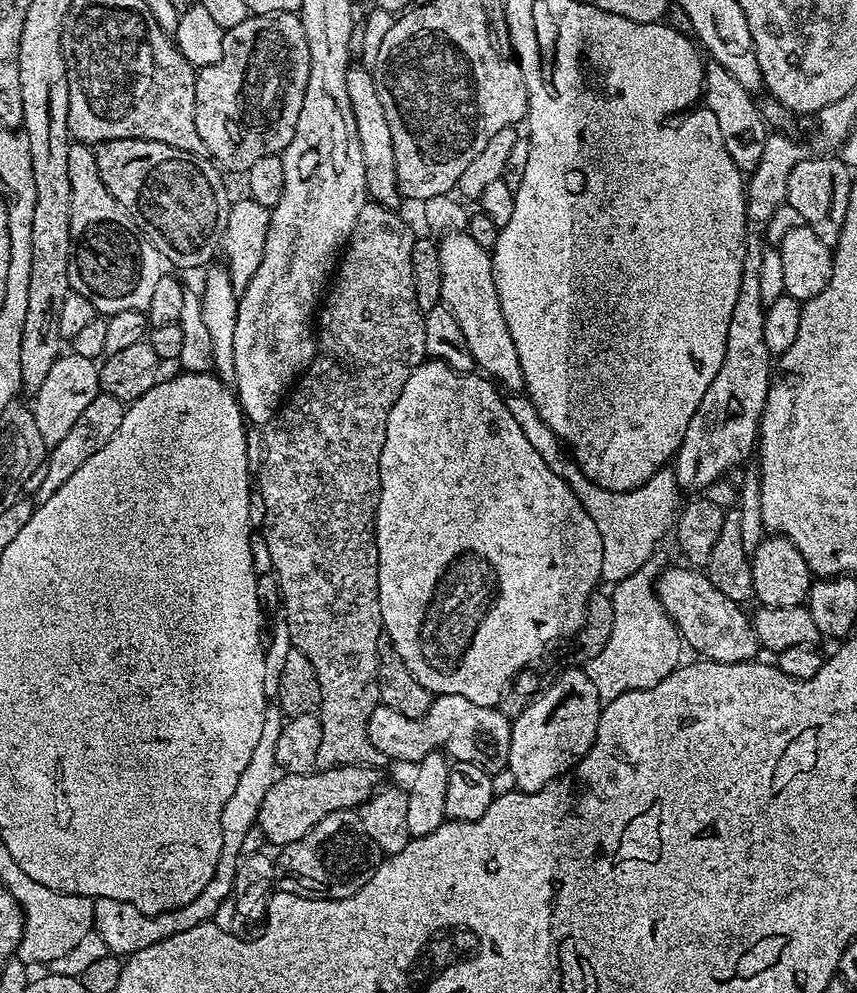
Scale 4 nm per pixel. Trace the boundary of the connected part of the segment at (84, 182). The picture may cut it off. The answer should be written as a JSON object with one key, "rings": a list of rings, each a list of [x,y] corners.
{"rings":[[[70,143],[70,274],[71,291],[90,298],[97,313],[105,317],[122,310],[143,312],[150,306],[154,285],[162,275],[162,257],[150,243],[139,224],[123,206],[106,190],[98,172],[95,151],[89,145]]]}

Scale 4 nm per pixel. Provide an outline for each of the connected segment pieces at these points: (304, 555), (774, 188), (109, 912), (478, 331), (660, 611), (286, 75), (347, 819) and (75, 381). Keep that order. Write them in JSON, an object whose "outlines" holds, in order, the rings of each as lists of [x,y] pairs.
{"outlines":[[[[365,202],[362,210],[358,210],[358,222],[354,222],[354,230],[338,261],[338,267],[330,281],[330,287],[318,308],[318,331],[316,338],[316,356],[308,371],[296,381],[291,392],[280,406],[269,424],[263,425],[264,456],[260,464],[260,484],[258,480],[258,504],[264,507],[264,528],[262,534],[266,538],[266,546],[270,546],[270,562],[276,581],[280,583],[280,599],[282,601],[282,622],[288,627],[295,651],[306,654],[310,658],[310,666],[314,666],[314,674],[318,674],[320,687],[320,729],[322,742],[318,742],[317,765],[320,768],[337,768],[356,764],[360,768],[374,768],[378,764],[378,753],[374,742],[370,742],[368,723],[370,714],[374,714],[379,703],[390,706],[390,710],[398,710],[406,718],[422,718],[426,710],[430,710],[434,699],[433,693],[427,692],[410,674],[406,662],[396,655],[392,640],[384,632],[382,610],[378,598],[378,546],[376,545],[376,511],[380,501],[380,455],[382,442],[386,442],[386,418],[398,402],[398,394],[402,394],[402,386],[406,386],[406,378],[414,374],[419,364],[423,364],[428,351],[426,350],[426,326],[424,313],[418,306],[418,298],[414,290],[414,270],[412,269],[412,247],[417,237],[412,228],[400,217],[399,211],[387,208],[375,202]]],[[[772,134],[767,137],[762,158],[746,180],[744,214],[746,228],[751,235],[747,237],[748,251],[744,253],[738,299],[734,301],[734,310],[730,313],[730,330],[726,330],[726,358],[722,358],[722,367],[718,374],[714,374],[714,382],[710,382],[702,402],[698,402],[698,410],[694,410],[694,418],[690,418],[682,446],[674,457],[676,485],[685,493],[692,492],[688,494],[703,493],[711,484],[728,474],[735,464],[743,465],[743,460],[751,452],[753,455],[758,442],[768,385],[774,375],[774,357],[766,350],[766,338],[762,334],[766,305],[762,302],[758,279],[758,269],[762,266],[764,253],[761,237],[765,235],[765,228],[770,218],[774,217],[774,212],[787,201],[790,170],[794,170],[798,162],[807,160],[810,155],[809,149],[804,149],[798,141],[784,135],[788,134]]],[[[270,706],[264,711],[262,734],[258,738],[258,746],[254,746],[254,754],[250,754],[250,762],[246,762],[246,770],[242,770],[242,778],[238,778],[238,786],[234,786],[234,794],[230,794],[230,802],[222,810],[222,854],[218,862],[218,870],[214,870],[214,878],[210,878],[206,890],[181,908],[173,912],[163,912],[157,916],[142,914],[134,906],[126,902],[118,902],[114,898],[95,898],[92,906],[92,923],[94,931],[106,942],[109,953],[127,958],[138,950],[146,950],[146,946],[154,946],[162,938],[170,938],[170,934],[178,934],[182,930],[190,930],[190,926],[209,923],[212,916],[232,894],[236,864],[241,858],[242,842],[251,828],[256,827],[258,810],[262,806],[262,798],[266,798],[266,790],[278,779],[276,767],[276,751],[278,750],[278,734],[283,730],[286,720],[279,707]]],[[[467,231],[441,235],[438,243],[442,262],[440,298],[443,307],[448,308],[458,321],[466,346],[470,346],[473,365],[505,393],[519,393],[524,387],[524,375],[518,362],[518,350],[514,350],[514,338],[510,338],[510,326],[506,326],[506,317],[502,315],[502,306],[498,302],[489,249],[478,246]]],[[[659,555],[652,556],[645,567],[630,574],[630,578],[622,578],[611,589],[614,630],[610,630],[606,646],[602,646],[602,651],[594,654],[586,665],[590,682],[594,682],[601,701],[613,700],[618,698],[618,694],[626,694],[630,690],[658,686],[662,678],[666,678],[682,663],[680,632],[656,596],[656,578],[662,571],[660,559]]],[[[275,12],[265,16],[254,16],[249,14],[245,20],[238,22],[238,26],[227,29],[222,42],[222,58],[214,62],[214,66],[206,66],[199,69],[196,74],[196,89],[194,90],[194,126],[198,126],[198,135],[204,143],[204,152],[221,169],[229,168],[232,172],[246,174],[258,158],[266,158],[283,153],[284,147],[287,146],[294,138],[294,130],[298,126],[298,114],[301,113],[303,95],[306,94],[307,78],[310,71],[310,51],[309,43],[306,42],[305,31],[302,28],[302,22],[299,15],[294,12]]],[[[355,811],[326,814],[314,830],[302,834],[298,842],[279,849],[276,862],[276,888],[282,892],[312,896],[316,900],[341,900],[366,886],[378,863],[378,851],[363,829]]],[[[69,351],[61,354],[50,366],[50,374],[46,374],[46,382],[42,382],[42,390],[34,393],[30,407],[34,414],[34,422],[38,422],[38,434],[42,434],[42,442],[49,446],[62,442],[74,422],[82,415],[82,410],[94,402],[100,390],[100,370],[97,361],[82,358]]]]}

